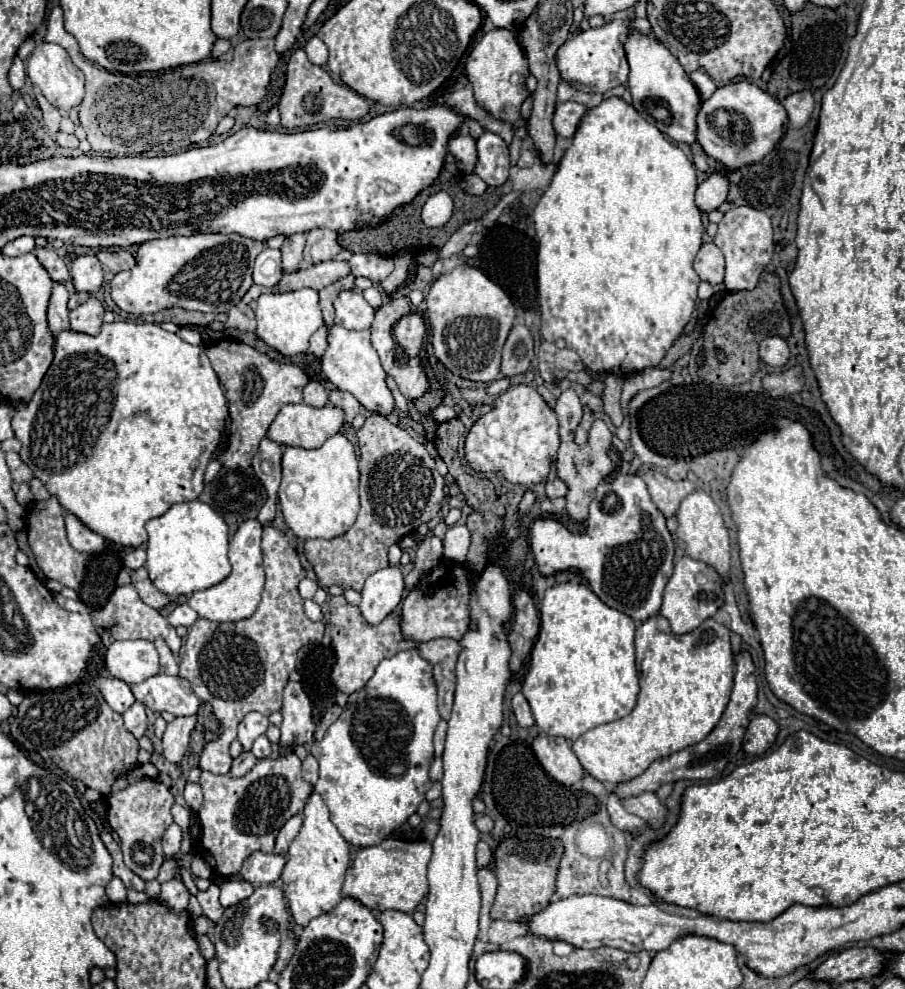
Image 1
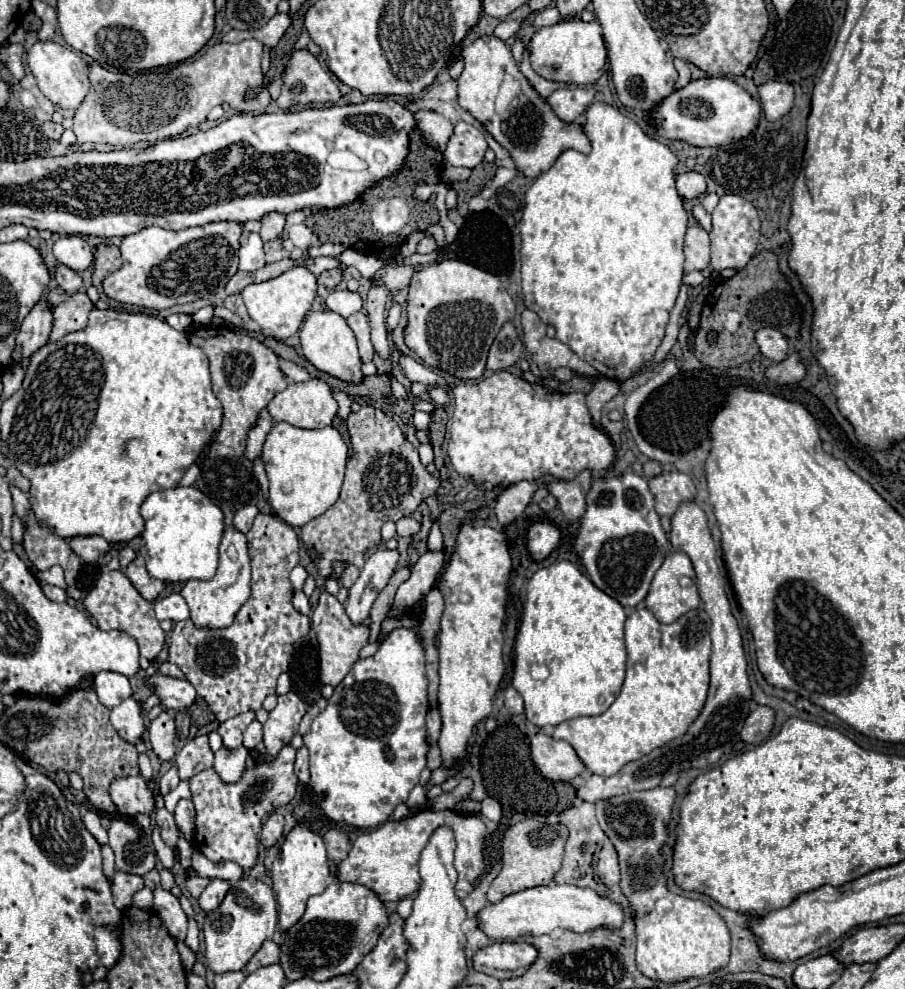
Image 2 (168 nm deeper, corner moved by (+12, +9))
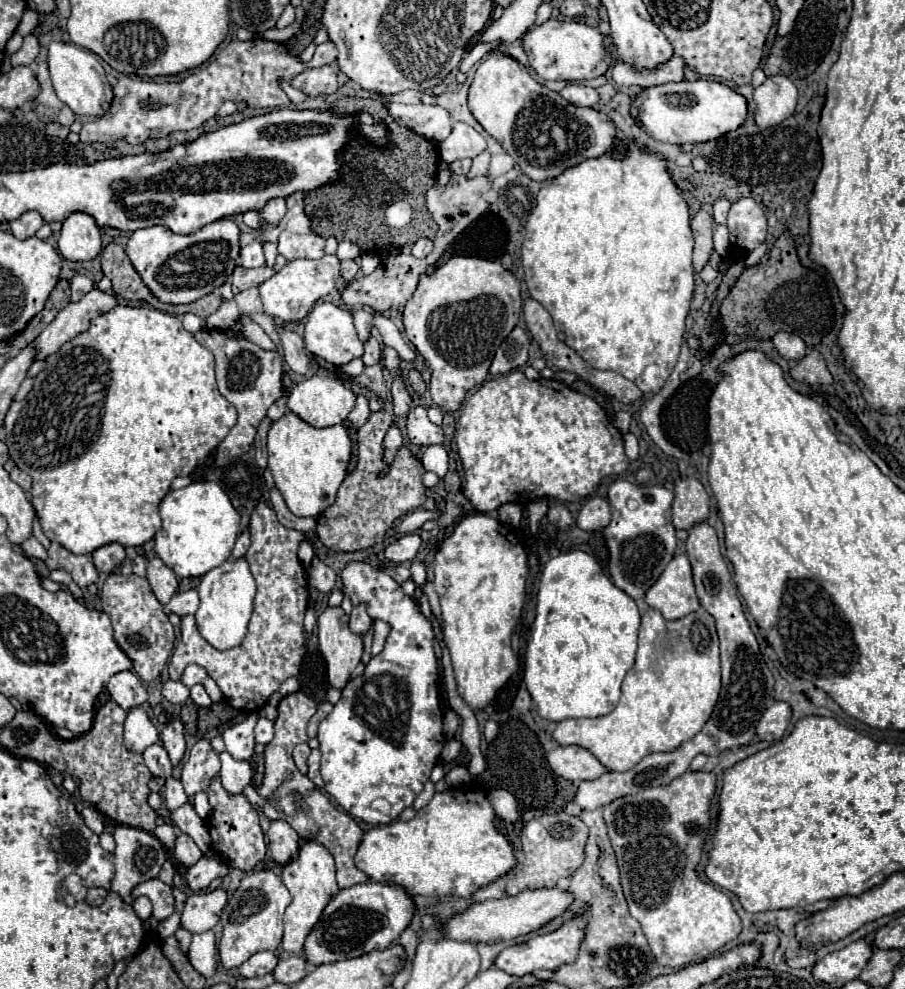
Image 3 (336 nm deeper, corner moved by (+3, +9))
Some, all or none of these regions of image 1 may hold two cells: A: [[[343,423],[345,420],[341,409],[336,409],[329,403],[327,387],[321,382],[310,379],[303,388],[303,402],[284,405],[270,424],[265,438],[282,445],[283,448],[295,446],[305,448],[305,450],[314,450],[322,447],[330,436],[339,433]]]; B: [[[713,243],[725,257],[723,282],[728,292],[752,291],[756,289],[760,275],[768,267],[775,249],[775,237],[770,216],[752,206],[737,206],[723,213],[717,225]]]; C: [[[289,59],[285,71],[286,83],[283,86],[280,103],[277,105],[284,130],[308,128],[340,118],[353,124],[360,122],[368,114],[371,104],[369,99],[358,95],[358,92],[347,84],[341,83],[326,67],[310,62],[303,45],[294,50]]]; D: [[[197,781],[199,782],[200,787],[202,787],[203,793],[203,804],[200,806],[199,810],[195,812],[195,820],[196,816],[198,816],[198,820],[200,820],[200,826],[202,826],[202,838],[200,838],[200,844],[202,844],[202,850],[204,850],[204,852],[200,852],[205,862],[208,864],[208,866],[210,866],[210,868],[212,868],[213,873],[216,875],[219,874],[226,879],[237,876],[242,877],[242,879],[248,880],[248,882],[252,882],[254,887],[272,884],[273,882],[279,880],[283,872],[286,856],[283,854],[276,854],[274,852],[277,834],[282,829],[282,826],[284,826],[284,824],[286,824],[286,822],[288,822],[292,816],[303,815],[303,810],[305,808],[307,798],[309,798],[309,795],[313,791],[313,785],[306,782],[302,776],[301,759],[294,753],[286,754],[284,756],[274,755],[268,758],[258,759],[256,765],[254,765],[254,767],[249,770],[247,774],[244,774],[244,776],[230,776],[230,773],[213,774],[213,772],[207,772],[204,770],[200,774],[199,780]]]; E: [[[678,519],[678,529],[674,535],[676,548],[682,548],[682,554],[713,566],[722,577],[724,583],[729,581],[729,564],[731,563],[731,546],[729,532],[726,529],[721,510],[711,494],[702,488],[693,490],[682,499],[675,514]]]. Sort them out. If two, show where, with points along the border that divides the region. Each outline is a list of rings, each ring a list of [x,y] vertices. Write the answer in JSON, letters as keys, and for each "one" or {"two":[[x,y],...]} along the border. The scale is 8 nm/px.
{"A":{"two":[[302,403],[313,407],[322,407],[328,403]]},"B":"one","C":"one","D":{"two":[[273,851],[252,851],[243,860],[238,875]]},"E":"one"}

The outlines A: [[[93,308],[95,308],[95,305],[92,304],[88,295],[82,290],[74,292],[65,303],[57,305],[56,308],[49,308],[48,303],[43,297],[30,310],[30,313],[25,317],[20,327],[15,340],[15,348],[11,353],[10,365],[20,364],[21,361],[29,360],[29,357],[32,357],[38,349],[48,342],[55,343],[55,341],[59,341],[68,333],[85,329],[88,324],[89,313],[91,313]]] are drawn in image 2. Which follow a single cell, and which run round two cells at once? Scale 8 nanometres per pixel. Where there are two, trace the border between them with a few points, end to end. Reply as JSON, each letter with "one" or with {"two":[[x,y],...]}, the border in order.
{"A":{"two":[[53,308],[51,311],[52,319],[47,338],[48,341]]}}

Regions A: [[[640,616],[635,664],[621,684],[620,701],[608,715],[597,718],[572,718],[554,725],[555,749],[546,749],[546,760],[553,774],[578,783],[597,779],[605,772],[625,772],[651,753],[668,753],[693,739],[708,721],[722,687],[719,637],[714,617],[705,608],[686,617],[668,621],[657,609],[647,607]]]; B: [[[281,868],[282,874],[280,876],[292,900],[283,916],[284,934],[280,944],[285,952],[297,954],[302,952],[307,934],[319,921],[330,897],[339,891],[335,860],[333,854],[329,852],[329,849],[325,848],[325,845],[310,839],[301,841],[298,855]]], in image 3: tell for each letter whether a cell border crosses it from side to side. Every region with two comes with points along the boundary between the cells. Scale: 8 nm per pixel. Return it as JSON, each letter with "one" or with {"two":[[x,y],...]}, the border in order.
{"A":{"two":[[555,744],[577,744],[586,748],[607,771]]},"B":"one"}

